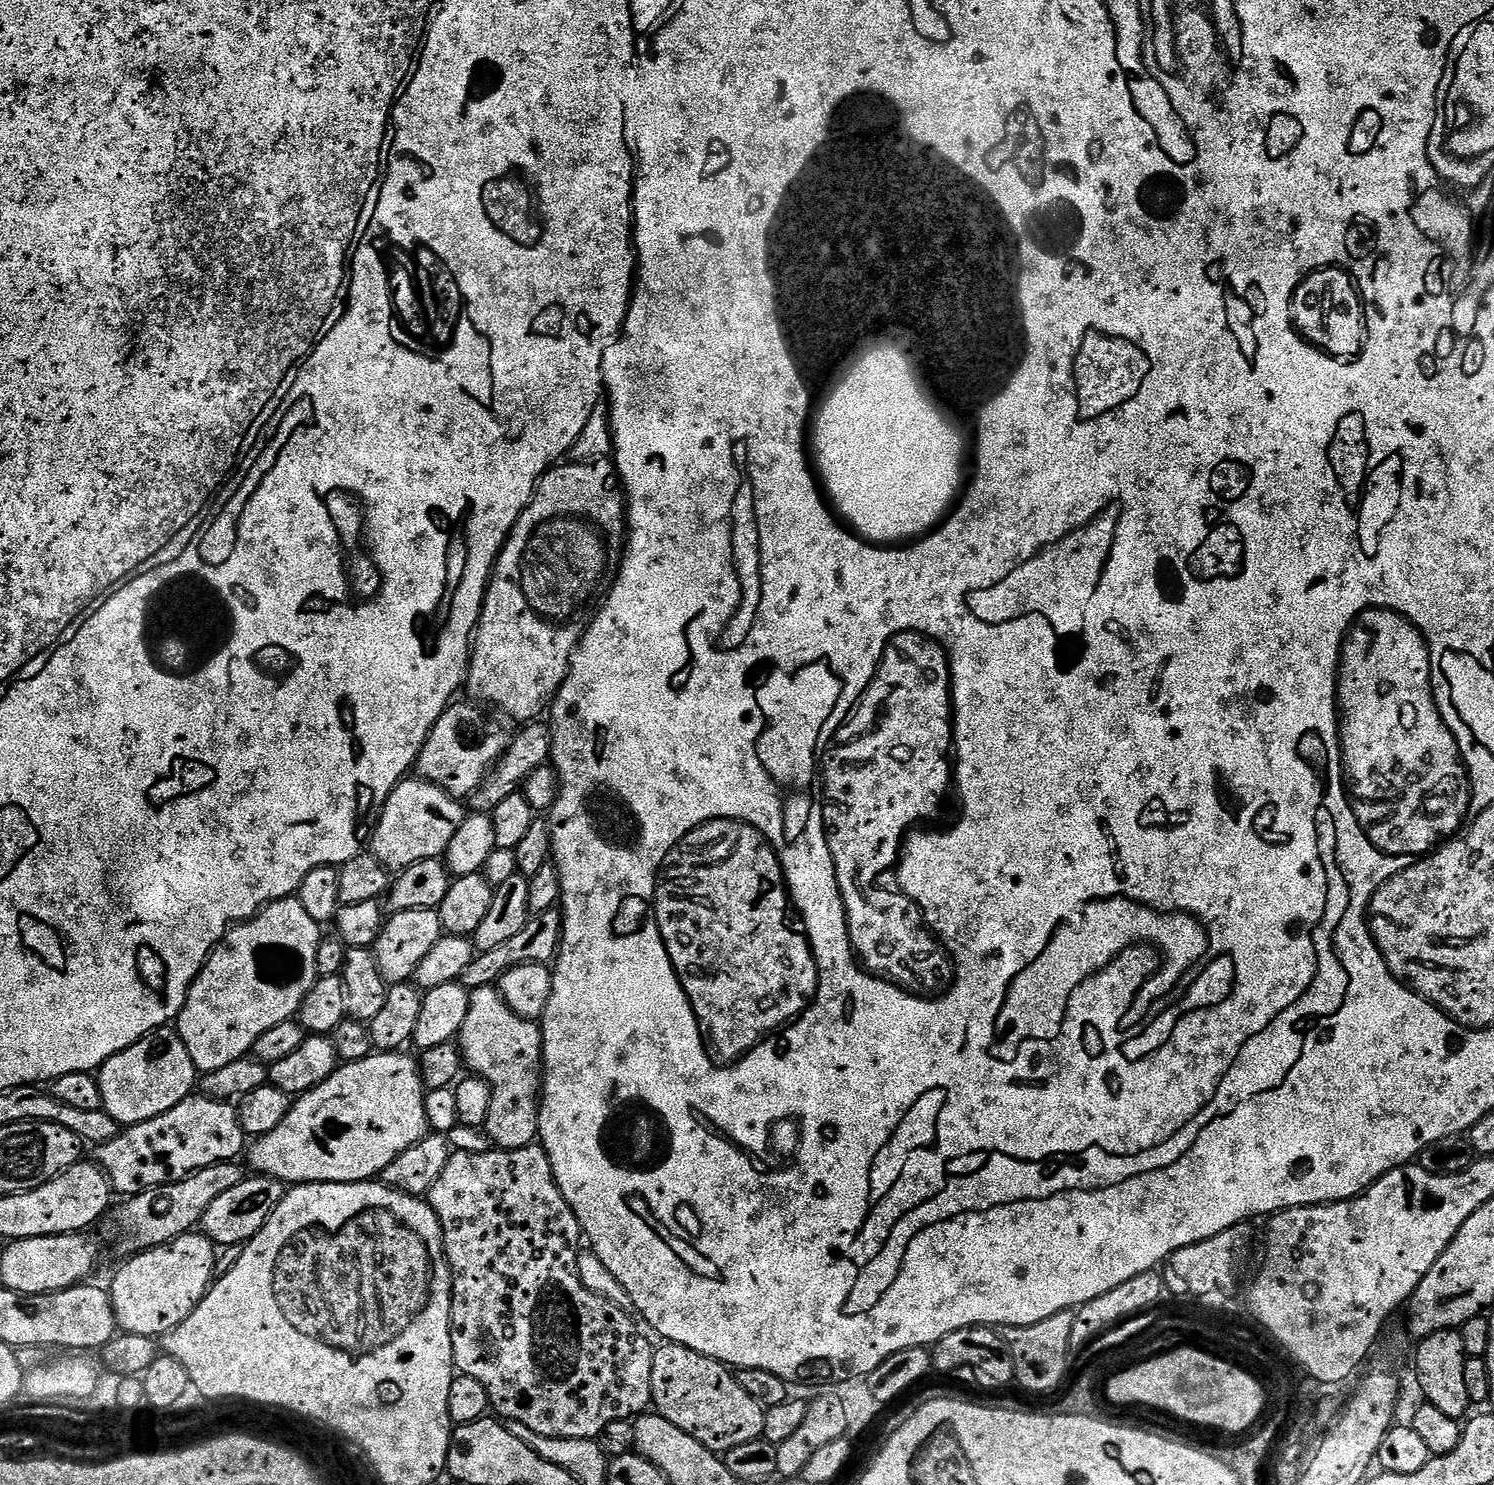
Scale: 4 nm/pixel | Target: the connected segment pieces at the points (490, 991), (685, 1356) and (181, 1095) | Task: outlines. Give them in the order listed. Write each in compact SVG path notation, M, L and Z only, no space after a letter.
M487 984L470 991L470 1010L458 1037L458 1047L469 1073L483 1076L492 1087L490 1114L484 1128L500 1150L518 1150L537 1143L544 1071L544 1039L540 1024L516 1016L499 987Z
M661 1343L652 1354L652 1373L650 1374L650 1386L652 1387L652 1404L655 1411L670 1422L674 1422L674 1426L678 1426L678 1430L686 1430L686 1434L690 1434L690 1438L698 1438L698 1442L702 1442L702 1446L706 1446L714 1453L723 1454L734 1450L734 1446L742 1446L742 1442L754 1442L761 1439L764 1434L764 1414L765 1409L758 1402L754 1402L754 1398L750 1398L750 1394L746 1394L746 1390L738 1381L736 1381L733 1369L729 1365L721 1364L719 1360L698 1354L694 1350L690 1350L681 1344Z
M165 1026L155 1028L149 1036L143 1036L134 1046L114 1054L98 1070L100 1089L102 1090L103 1109L121 1126L129 1124L141 1124L150 1118L158 1118L158 1114L166 1114L178 1106L187 1096L193 1095L195 1086L198 1084L198 1073L190 1053L186 1051L186 1042L182 1042L180 1033L175 1027Z

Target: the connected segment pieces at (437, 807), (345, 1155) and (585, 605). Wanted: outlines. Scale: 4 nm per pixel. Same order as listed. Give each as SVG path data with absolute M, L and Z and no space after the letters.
M423 778L412 779L401 780L374 820L376 829L372 832L370 851L390 870L409 868L414 862L443 857L450 838L454 838L466 815L465 805L451 796L447 789Z
M404 1050L377 1051L375 1054L361 1060L349 1060L341 1063L336 1072L330 1074L330 1078L326 1078L326 1082L322 1082L318 1086L314 1086L309 1092L304 1092L302 1095L295 1097L292 1101L292 1109L288 1111L286 1118L282 1118L282 1122L278 1122L278 1126L274 1126L274 1130L270 1130L270 1134L251 1141L246 1152L246 1157L248 1156L248 1160L246 1159L247 1167L253 1173L283 1180L285 1185L288 1186L297 1184L359 1184L379 1177L384 1168L390 1166L390 1162L394 1162L394 1158L398 1158L398 1154L410 1150L410 1146L414 1146L419 1140L424 1139L429 1131L428 1119L426 1118L426 1102L424 1101L426 1091L424 1078L420 1075L417 1057L415 1055L407 1056L406 1053L407 1051Z
M601 458L597 460L586 460L583 462L560 462L555 466L548 469L547 472L544 473L540 478L540 483L536 485L536 492L532 496L532 500L526 506L526 510L523 514L518 518L518 522L512 527L512 532L508 536L508 540L504 543L504 549L500 552L500 556L496 560L496 565L492 568L492 576L488 579L488 589L486 590L486 594L484 595L484 605L482 606L482 610L480 611L480 621L476 623L476 630L474 633L474 639L472 641L472 651L470 653L470 667L468 669L468 675L466 677L466 688L469 688L470 691L473 692L474 695L477 696L475 699L477 701L483 702L485 705L493 704L496 708L501 708L502 711L505 712L503 715L505 717L513 716L514 719L520 720L519 722L532 722L537 719L541 714L540 711L547 709L549 705L551 705L552 701L556 698L556 692L562 686L562 682L566 678L566 674L568 673L568 667L570 666L570 662L572 661L572 651L575 650L577 644L579 644L580 640L584 636L584 632L587 630L589 624L592 623L592 617L596 615L603 599L608 595L608 589L612 587L612 581L620 567L620 562L624 554L624 550L626 547L626 497L624 495L624 489L620 483L620 476L616 472L616 465L613 463L611 459Z

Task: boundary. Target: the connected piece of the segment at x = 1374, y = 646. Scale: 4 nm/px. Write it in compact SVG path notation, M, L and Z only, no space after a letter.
M1371 608L1360 615L1356 623L1349 628L1347 636L1344 637L1343 655L1346 657L1346 672L1348 668L1348 700L1341 699L1338 704L1338 719L1340 721L1340 744L1342 747L1342 763L1344 768L1352 768L1352 776L1360 780L1360 788L1376 788L1380 792L1380 784L1392 784L1388 790L1396 790L1390 796L1378 796L1378 798L1367 798L1360 794L1354 786L1354 794L1350 797L1353 808L1362 810L1362 820L1364 823L1364 833L1372 837L1372 845L1387 856L1398 856L1401 858L1418 858L1418 850L1406 850L1406 848L1394 848L1394 844L1400 838L1410 838L1410 836L1426 836L1426 824L1432 824L1436 816L1436 810L1442 808L1442 800L1446 800L1448 794L1442 794L1446 788L1446 782L1462 780L1462 788L1470 788L1470 777L1468 769L1464 763L1464 758L1460 754L1460 747L1456 741L1456 735L1449 730L1446 722L1440 713L1440 707L1436 704L1436 697L1432 686L1432 656L1428 652L1428 641L1425 640L1423 632L1420 631L1412 621L1405 619L1400 612L1390 611L1388 608Z

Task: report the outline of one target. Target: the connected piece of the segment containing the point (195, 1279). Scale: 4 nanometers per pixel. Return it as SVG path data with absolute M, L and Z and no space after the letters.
M193 1230L162 1246L129 1255L110 1283L117 1329L130 1335L163 1338L186 1322L214 1283L216 1252L217 1245Z

